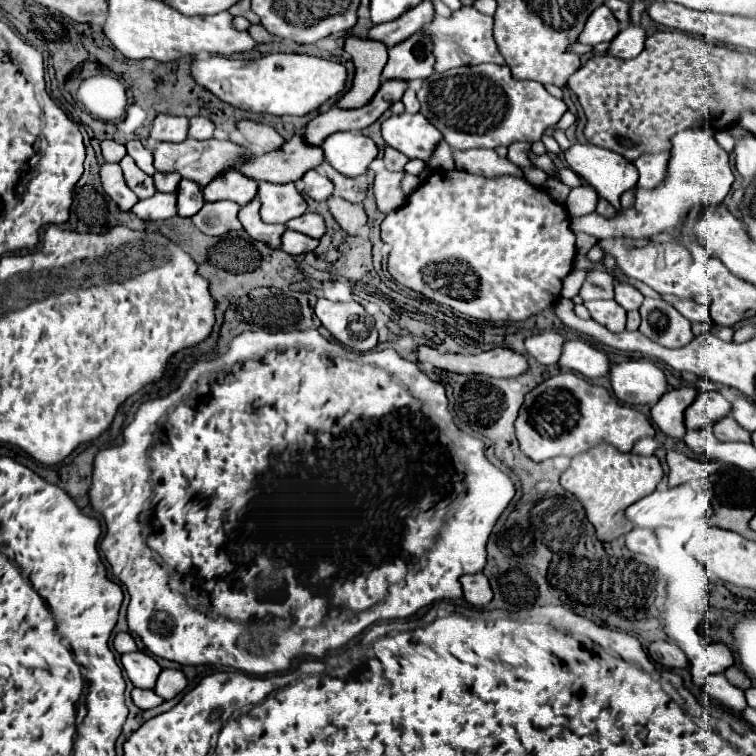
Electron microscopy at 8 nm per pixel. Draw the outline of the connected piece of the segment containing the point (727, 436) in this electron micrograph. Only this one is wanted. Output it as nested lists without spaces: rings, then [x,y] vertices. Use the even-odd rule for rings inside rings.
[[[724,416],[722,420],[718,420],[712,426],[714,434],[718,440],[726,440],[726,442],[750,442],[750,432],[744,430],[742,426],[738,426],[738,422],[732,416]]]

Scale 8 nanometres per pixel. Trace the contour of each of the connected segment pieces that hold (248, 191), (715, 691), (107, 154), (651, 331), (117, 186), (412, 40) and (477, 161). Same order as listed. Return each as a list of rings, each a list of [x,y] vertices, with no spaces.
[[[228,168],[222,174],[218,174],[204,190],[204,200],[216,202],[216,200],[232,200],[236,204],[246,204],[246,200],[252,200],[256,196],[258,182],[242,176],[240,172]]]
[[[714,674],[706,678],[706,690],[708,690],[708,698],[718,700],[722,706],[734,710],[734,712],[742,712],[748,704],[744,698],[744,692],[736,686],[732,686],[724,674]]]
[[[102,140],[102,156],[106,162],[120,162],[126,156],[126,148],[124,144],[116,142],[116,140]]]
[[[646,298],[640,314],[640,332],[666,348],[686,346],[694,338],[690,320],[686,320],[670,302],[662,298]]]
[[[102,164],[100,182],[104,192],[118,204],[120,210],[130,210],[138,202],[138,196],[126,186],[124,174],[118,164]]]
[[[422,30],[414,36],[402,40],[400,44],[388,48],[388,62],[384,66],[382,78],[402,78],[416,80],[428,78],[434,72],[434,54],[432,38]]]
[[[466,150],[454,152],[454,162],[458,170],[484,176],[484,178],[498,178],[498,176],[518,176],[524,178],[520,166],[512,164],[508,158],[498,156],[494,150]]]

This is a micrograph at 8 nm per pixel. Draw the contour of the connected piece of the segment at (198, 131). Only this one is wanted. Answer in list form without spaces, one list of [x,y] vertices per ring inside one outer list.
[[[204,116],[190,118],[190,132],[188,132],[190,138],[208,140],[208,138],[212,138],[212,132],[214,132],[214,124],[208,118],[204,118]]]

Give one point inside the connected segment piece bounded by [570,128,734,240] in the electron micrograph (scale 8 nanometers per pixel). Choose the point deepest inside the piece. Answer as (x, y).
(684, 192)

